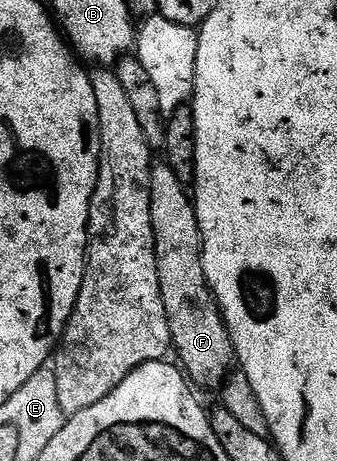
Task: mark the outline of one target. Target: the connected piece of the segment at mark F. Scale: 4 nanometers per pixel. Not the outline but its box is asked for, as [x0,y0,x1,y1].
[151,162,235,388]

